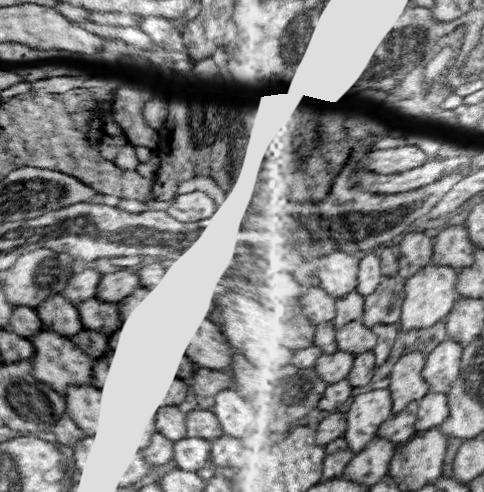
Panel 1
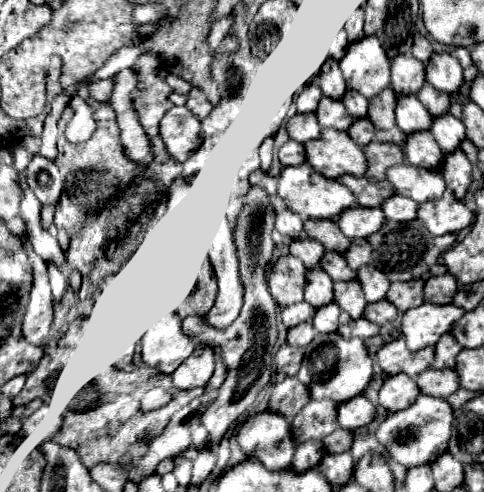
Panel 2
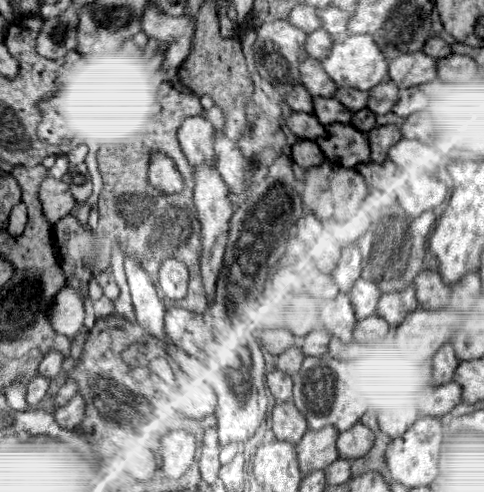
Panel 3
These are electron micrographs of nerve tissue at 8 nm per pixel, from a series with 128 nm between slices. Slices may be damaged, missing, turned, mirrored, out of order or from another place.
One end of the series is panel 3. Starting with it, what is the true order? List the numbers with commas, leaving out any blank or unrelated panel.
3, 2, 1

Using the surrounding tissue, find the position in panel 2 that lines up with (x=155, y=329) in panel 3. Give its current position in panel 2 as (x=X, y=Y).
(x=163, y=337)

